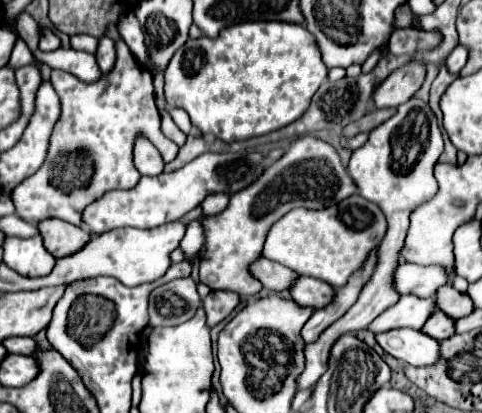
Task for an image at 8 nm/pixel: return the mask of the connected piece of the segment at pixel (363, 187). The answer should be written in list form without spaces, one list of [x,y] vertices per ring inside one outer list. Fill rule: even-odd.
[[[409,99],[407,103],[399,105],[397,113],[389,121],[375,127],[369,133],[367,143],[353,151],[347,171],[353,177],[359,195],[377,203],[385,211],[389,229],[379,245],[379,265],[375,265],[375,275],[371,275],[371,281],[365,285],[363,293],[359,293],[357,303],[327,331],[323,331],[315,343],[305,347],[305,371],[299,375],[297,389],[313,389],[313,385],[317,385],[319,377],[327,371],[329,349],[337,337],[349,331],[365,329],[379,313],[383,313],[385,309],[395,305],[395,301],[399,301],[401,295],[395,293],[395,287],[391,287],[391,273],[395,273],[395,265],[399,265],[399,255],[403,249],[413,209],[423,205],[437,193],[433,167],[441,153],[443,137],[439,127],[435,127],[435,115],[429,109],[429,105],[425,105],[419,99]]]

